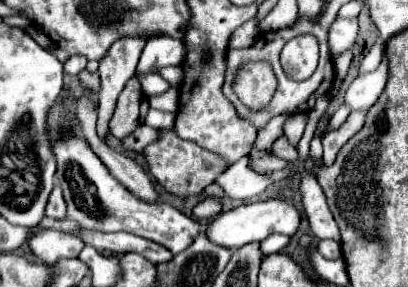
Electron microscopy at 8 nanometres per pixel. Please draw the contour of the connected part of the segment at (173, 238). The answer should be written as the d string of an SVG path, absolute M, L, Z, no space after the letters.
M66 135L54 145L56 177L64 193L68 207L68 219L76 219L82 227L92 231L126 231L150 241L156 241L170 249L174 255L186 251L200 233L200 223L186 217L168 203L148 205L126 191L108 171L106 165L90 151L88 143L80 135Z

